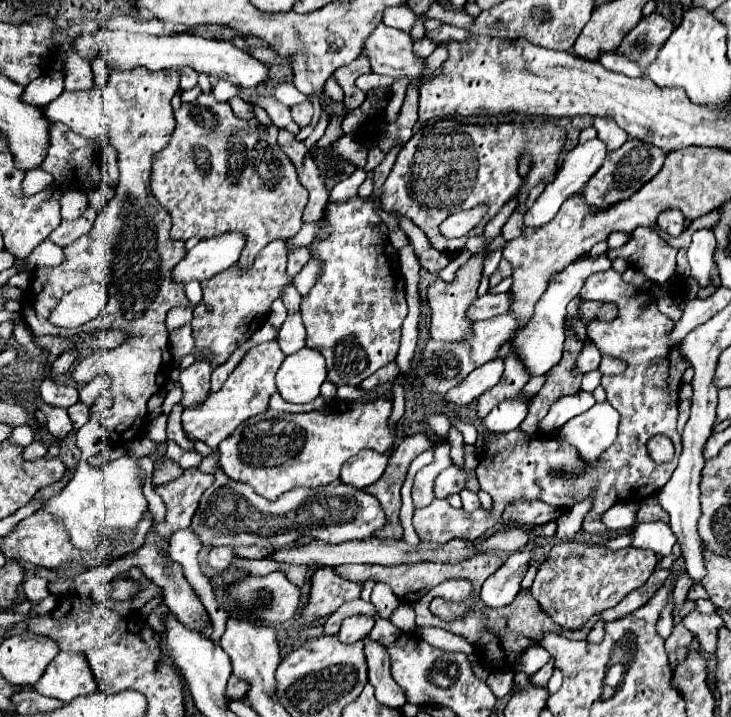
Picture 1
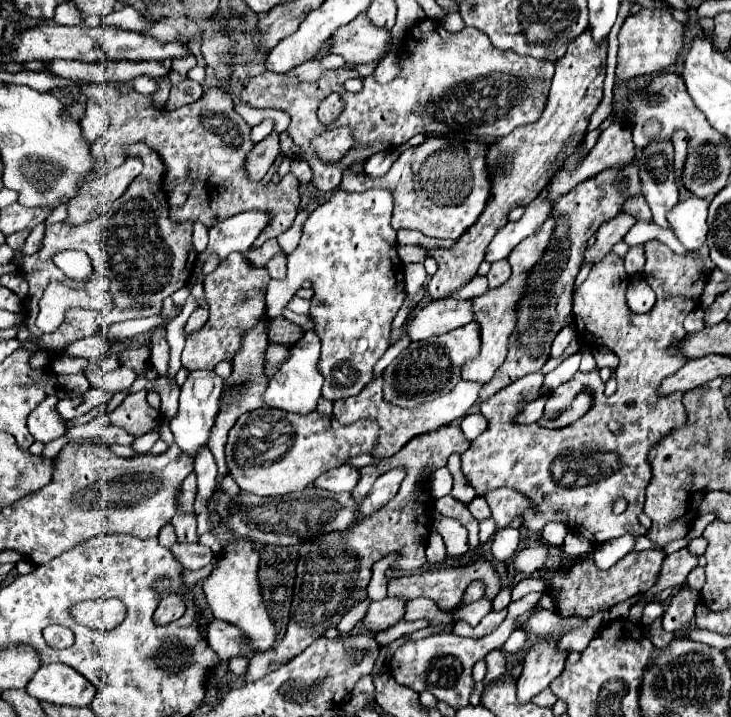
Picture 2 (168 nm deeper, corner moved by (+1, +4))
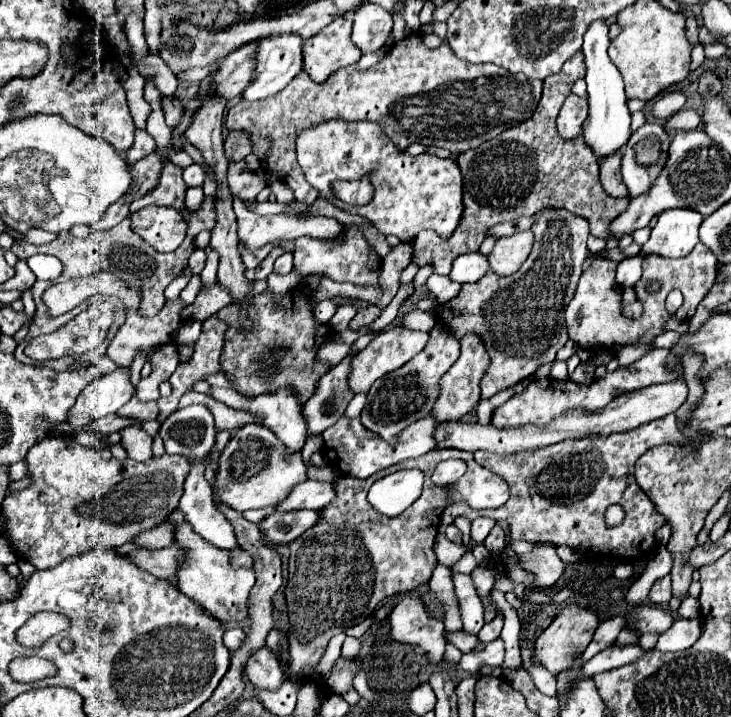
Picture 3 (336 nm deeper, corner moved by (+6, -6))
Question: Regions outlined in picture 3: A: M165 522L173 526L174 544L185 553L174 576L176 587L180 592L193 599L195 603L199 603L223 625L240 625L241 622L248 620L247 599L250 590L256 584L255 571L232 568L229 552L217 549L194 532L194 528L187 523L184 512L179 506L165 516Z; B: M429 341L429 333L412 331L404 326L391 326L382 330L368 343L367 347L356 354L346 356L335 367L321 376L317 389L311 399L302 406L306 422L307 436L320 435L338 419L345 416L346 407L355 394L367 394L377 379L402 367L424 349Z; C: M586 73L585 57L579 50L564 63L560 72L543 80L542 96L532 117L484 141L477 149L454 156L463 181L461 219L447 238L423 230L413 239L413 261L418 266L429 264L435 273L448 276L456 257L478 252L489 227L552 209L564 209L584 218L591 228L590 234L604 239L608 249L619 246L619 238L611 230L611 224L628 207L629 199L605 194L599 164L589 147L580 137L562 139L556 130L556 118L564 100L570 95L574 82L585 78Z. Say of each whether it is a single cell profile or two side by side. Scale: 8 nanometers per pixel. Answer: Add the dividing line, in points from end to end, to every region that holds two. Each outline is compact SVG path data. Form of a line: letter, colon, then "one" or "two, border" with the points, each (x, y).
A: one
B: two, border (353, 356), (347, 375), (347, 386), (353, 395)
C: one

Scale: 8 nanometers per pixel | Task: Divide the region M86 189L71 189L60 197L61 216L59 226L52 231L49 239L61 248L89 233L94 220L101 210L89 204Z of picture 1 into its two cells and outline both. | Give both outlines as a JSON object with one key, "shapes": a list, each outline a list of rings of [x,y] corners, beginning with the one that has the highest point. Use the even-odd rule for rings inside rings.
{"shapes":[[[[71,189],[71,191],[66,191],[60,197],[60,220],[78,219],[86,211],[89,205],[89,199],[86,193],[86,189]]],[[[89,204],[86,211],[78,219],[60,220],[59,226],[50,233],[49,239],[61,248],[66,247],[82,235],[89,233],[99,213],[101,213],[101,210],[97,210]]]]}

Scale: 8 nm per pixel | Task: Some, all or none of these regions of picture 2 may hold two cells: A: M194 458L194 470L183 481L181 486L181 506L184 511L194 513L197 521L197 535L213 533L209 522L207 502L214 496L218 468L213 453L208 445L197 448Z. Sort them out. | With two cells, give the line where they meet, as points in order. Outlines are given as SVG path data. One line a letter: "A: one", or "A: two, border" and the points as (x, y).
A: two, border (194, 470), (196, 475), (196, 490), (192, 503), (194, 512)

